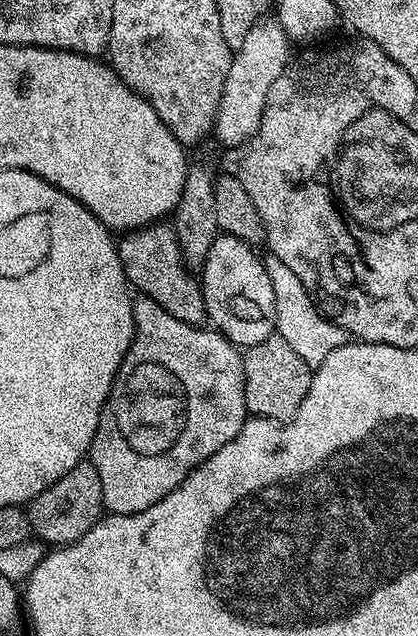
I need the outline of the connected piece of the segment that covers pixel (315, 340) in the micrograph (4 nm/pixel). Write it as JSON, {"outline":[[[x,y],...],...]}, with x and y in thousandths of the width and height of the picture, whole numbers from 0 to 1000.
{"outline":[[[641,403],[632,406],[632,420],[641,423],[646,447],[656,447],[656,478],[660,480],[660,516],[658,524],[694,541],[713,553],[713,560],[727,563],[730,572],[742,577],[761,577],[799,547],[823,542],[828,522],[806,513],[801,506],[775,498],[766,491],[766,483],[751,473],[749,464],[739,462],[725,447],[675,415],[675,409]]]}

